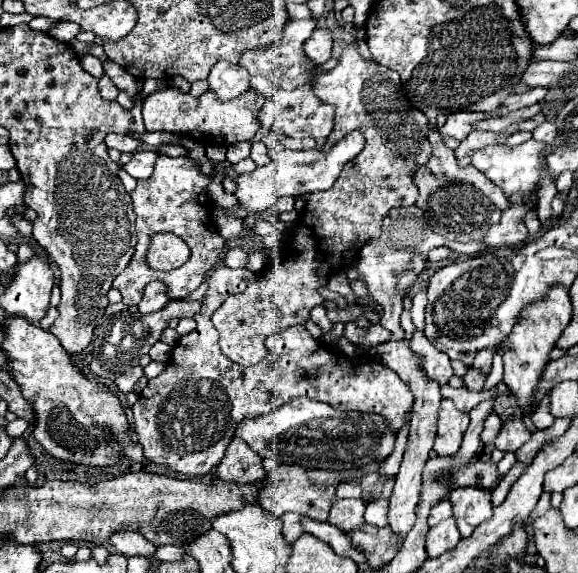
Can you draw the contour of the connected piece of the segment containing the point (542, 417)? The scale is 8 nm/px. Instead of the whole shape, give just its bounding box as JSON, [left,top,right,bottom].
[531,393,555,429]

